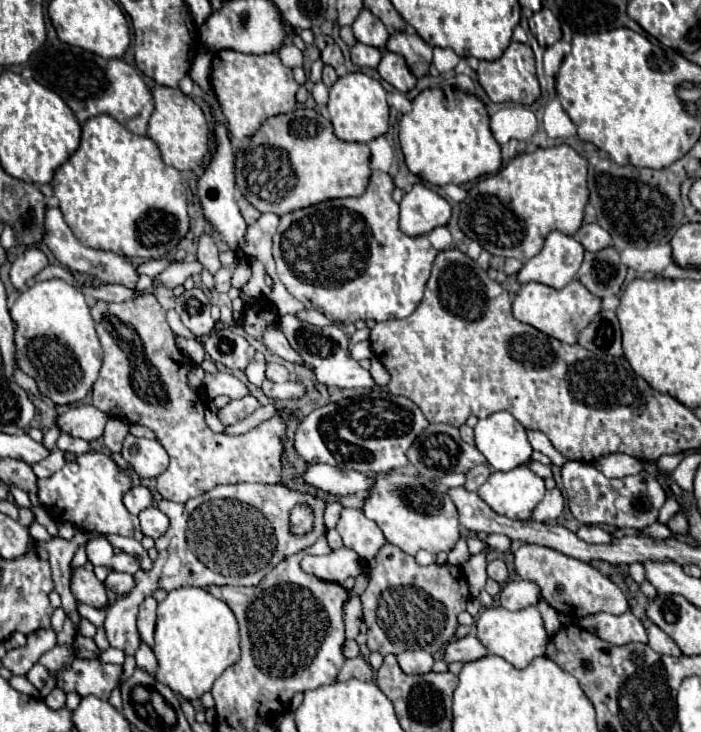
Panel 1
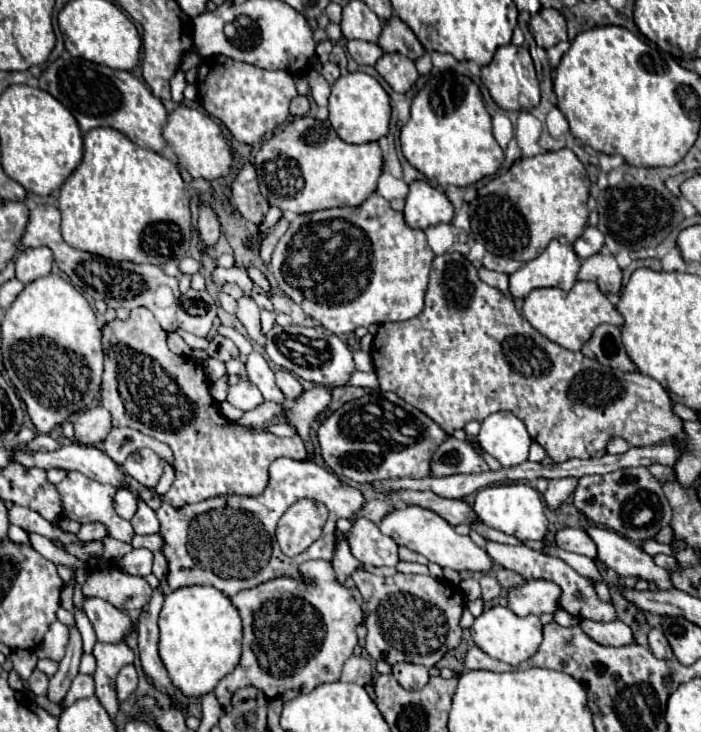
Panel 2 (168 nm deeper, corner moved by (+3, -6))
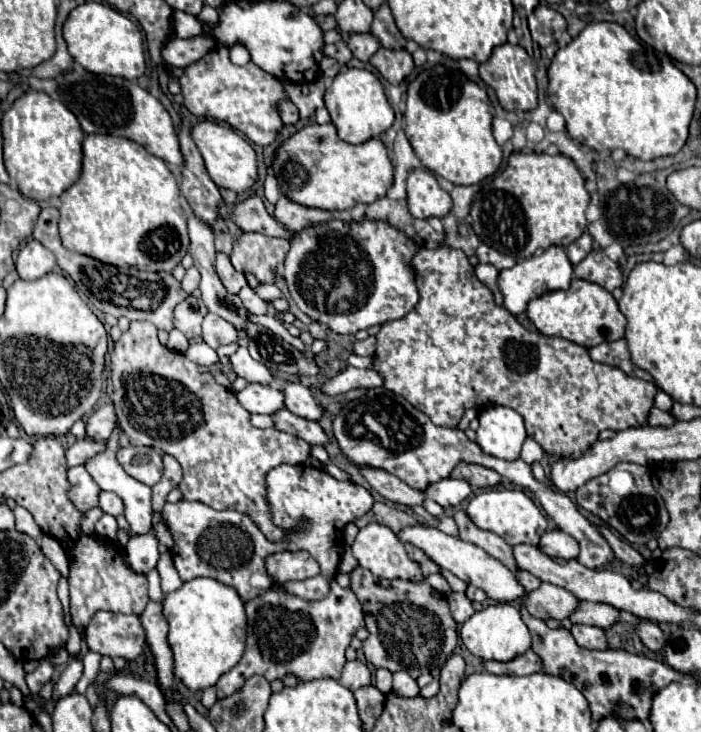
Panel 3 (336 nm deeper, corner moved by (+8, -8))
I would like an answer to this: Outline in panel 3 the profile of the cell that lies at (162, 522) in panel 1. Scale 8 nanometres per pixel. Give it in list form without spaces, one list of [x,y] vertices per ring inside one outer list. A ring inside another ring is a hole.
[[[115,429],[115,433],[111,435],[109,443],[107,443],[107,449],[99,455],[95,455],[93,459],[89,459],[85,463],[87,471],[91,473],[91,477],[97,481],[97,485],[103,489],[103,491],[113,491],[117,493],[121,499],[123,499],[123,505],[125,505],[125,519],[131,527],[133,533],[141,535],[141,533],[147,533],[151,529],[151,517],[153,517],[153,507],[151,507],[151,487],[147,487],[145,483],[129,477],[123,467],[117,463],[115,459],[115,451],[119,447],[119,429]]]

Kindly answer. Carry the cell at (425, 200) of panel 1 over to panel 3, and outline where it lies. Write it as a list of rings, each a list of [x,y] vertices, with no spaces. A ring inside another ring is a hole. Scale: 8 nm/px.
[[[413,169],[407,177],[407,203],[413,217],[445,217],[451,211],[451,195],[443,191],[429,169]]]

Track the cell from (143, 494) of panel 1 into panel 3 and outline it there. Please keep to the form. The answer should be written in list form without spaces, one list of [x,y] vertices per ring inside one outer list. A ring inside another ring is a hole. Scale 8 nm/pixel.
[[[101,491],[101,493],[99,493],[99,507],[101,507],[103,513],[109,513],[109,515],[113,515],[113,517],[123,515],[123,503],[121,503],[121,499],[119,499],[115,493]]]

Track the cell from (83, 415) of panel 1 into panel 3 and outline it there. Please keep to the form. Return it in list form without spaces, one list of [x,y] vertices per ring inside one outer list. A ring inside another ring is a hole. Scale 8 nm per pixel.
[[[107,394],[105,396],[108,399],[108,402],[105,402],[107,405],[99,405],[87,417],[87,437],[91,437],[93,441],[105,441],[105,439],[109,439],[109,435],[115,429],[115,423],[117,423],[117,415],[113,411],[112,402]]]

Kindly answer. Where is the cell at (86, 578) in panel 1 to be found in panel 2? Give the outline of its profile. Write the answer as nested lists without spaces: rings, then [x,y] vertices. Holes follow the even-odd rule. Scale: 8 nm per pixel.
[[[86,597],[84,611],[96,631],[98,641],[102,641],[102,643],[122,641],[132,627],[132,621],[120,609],[110,605],[108,601]]]

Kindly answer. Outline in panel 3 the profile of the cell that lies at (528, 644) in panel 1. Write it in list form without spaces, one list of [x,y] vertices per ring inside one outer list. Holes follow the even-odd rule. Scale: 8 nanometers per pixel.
[[[495,603],[495,605],[489,605],[487,609],[475,613],[461,625],[459,635],[461,635],[463,645],[475,657],[479,657],[483,661],[489,661],[489,659],[511,661],[517,655],[523,655],[531,647],[531,633],[527,629],[527,625],[523,623],[517,607],[513,607],[511,603]]]

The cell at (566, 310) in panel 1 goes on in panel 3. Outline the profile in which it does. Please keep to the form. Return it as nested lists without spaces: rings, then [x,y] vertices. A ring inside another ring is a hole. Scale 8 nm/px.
[[[577,277],[571,281],[571,287],[567,291],[551,291],[537,299],[531,299],[527,305],[527,317],[543,335],[561,337],[587,349],[605,341],[621,339],[627,325],[625,315],[619,311],[617,301],[609,291],[605,291],[597,283]]]

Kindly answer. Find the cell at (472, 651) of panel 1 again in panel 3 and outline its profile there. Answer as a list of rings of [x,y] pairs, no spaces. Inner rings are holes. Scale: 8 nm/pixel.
[[[531,649],[507,663],[499,661],[485,661],[485,669],[495,675],[531,675],[531,673],[541,673],[541,657],[537,657]]]

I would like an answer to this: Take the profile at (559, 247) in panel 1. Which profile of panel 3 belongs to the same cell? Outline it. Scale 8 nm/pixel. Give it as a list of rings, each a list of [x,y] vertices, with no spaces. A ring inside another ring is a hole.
[[[553,245],[553,247],[545,249],[541,255],[533,255],[529,259],[523,259],[515,267],[499,273],[499,289],[505,297],[505,309],[517,317],[519,313],[525,311],[527,303],[531,299],[535,299],[537,295],[543,295],[549,291],[559,291],[559,289],[565,291],[571,283],[571,277],[573,277],[573,265],[567,259],[567,253],[563,247]]]

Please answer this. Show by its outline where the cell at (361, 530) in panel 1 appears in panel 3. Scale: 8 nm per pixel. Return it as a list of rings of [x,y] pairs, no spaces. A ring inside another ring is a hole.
[[[369,523],[367,527],[363,527],[351,549],[353,549],[353,555],[359,561],[359,565],[369,569],[373,575],[377,575],[381,579],[409,579],[413,583],[421,583],[427,579],[421,573],[421,565],[407,555],[403,543],[397,539],[397,533],[381,523]]]

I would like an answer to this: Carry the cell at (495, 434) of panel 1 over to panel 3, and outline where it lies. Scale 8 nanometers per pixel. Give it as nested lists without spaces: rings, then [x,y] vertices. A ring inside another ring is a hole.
[[[493,405],[481,411],[477,443],[487,455],[513,461],[519,457],[525,437],[523,417],[515,409]]]

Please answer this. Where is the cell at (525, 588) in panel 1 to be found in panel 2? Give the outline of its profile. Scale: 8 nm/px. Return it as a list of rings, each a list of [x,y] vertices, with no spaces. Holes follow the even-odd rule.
[[[526,581],[506,593],[508,609],[518,617],[554,613],[558,609],[558,597],[560,587],[552,581]]]

